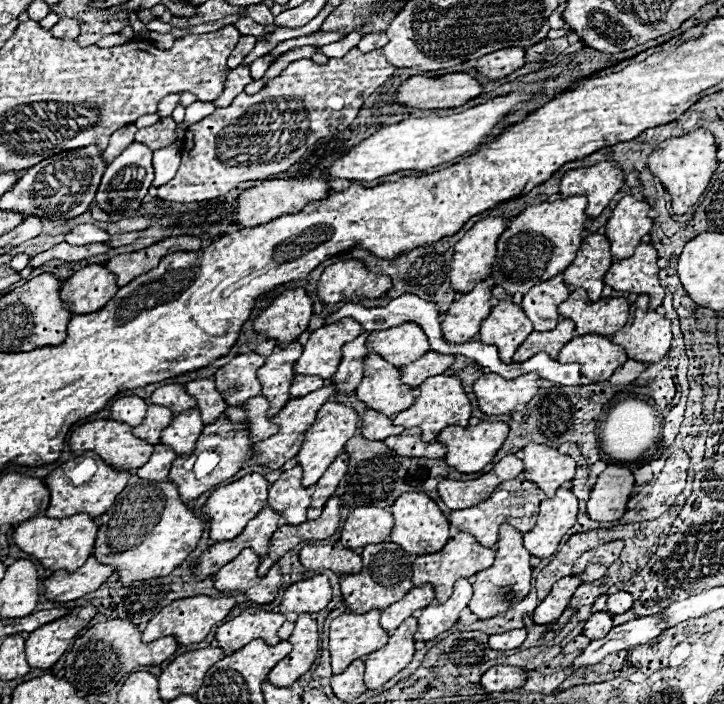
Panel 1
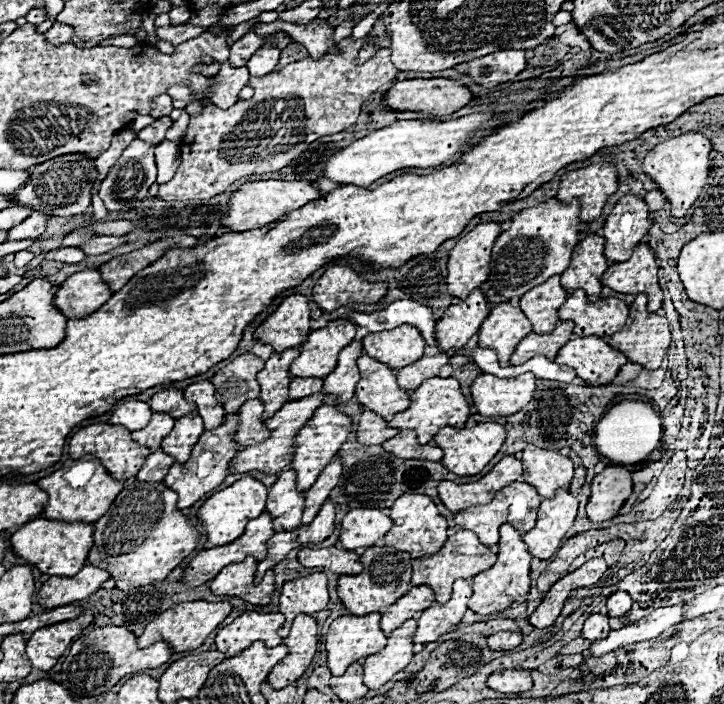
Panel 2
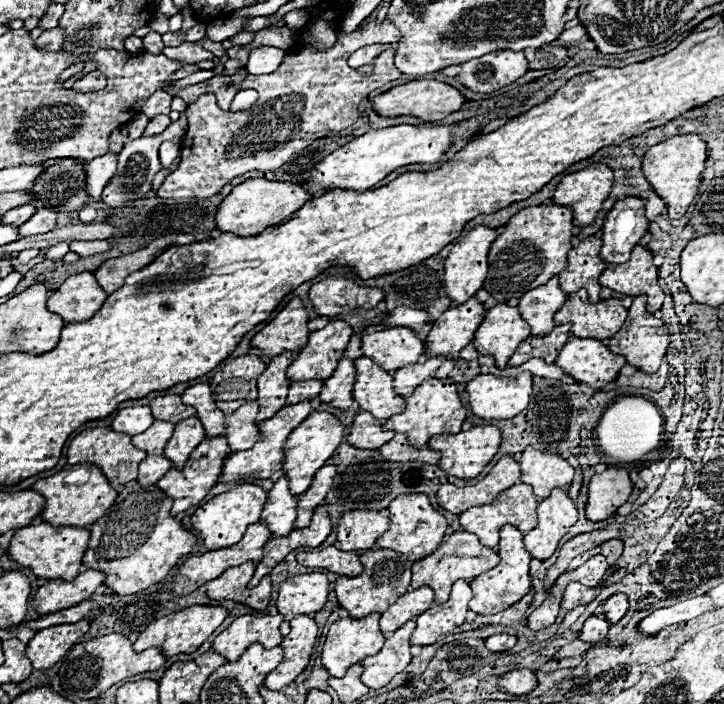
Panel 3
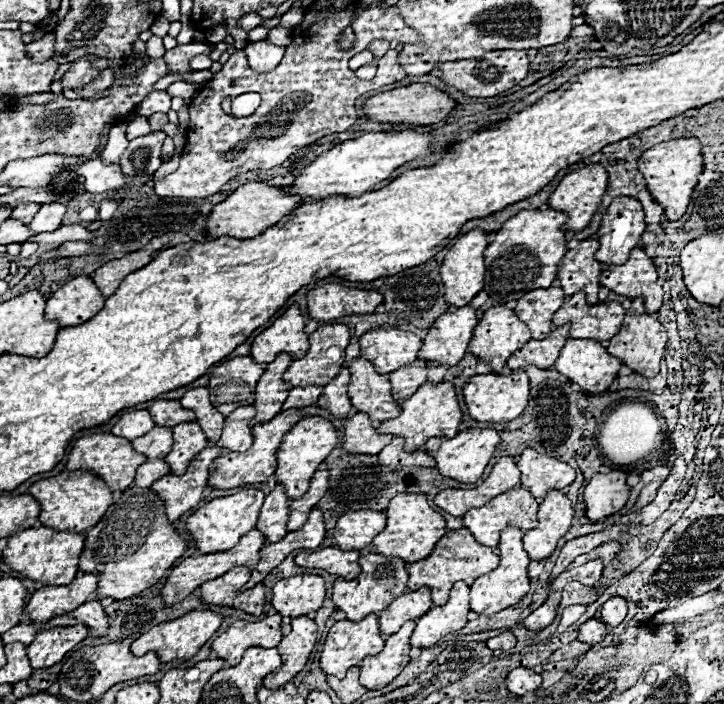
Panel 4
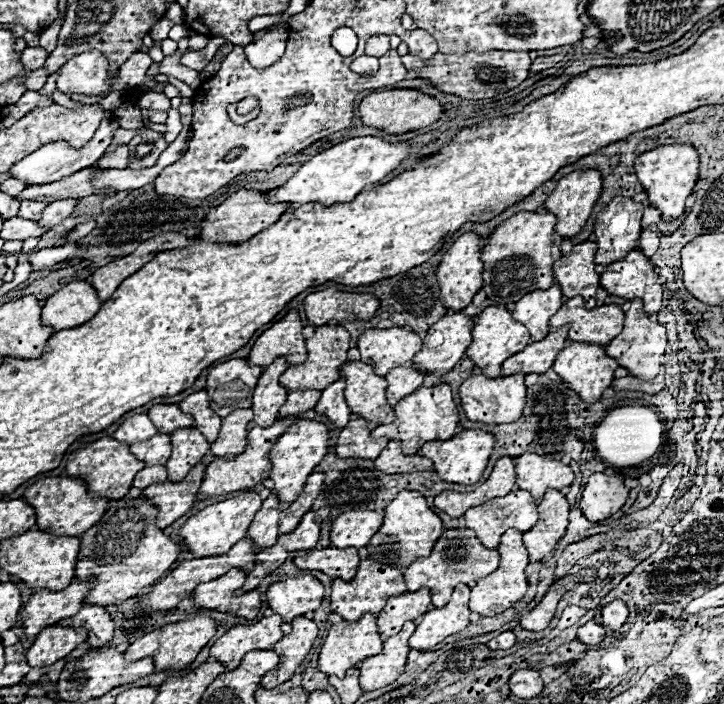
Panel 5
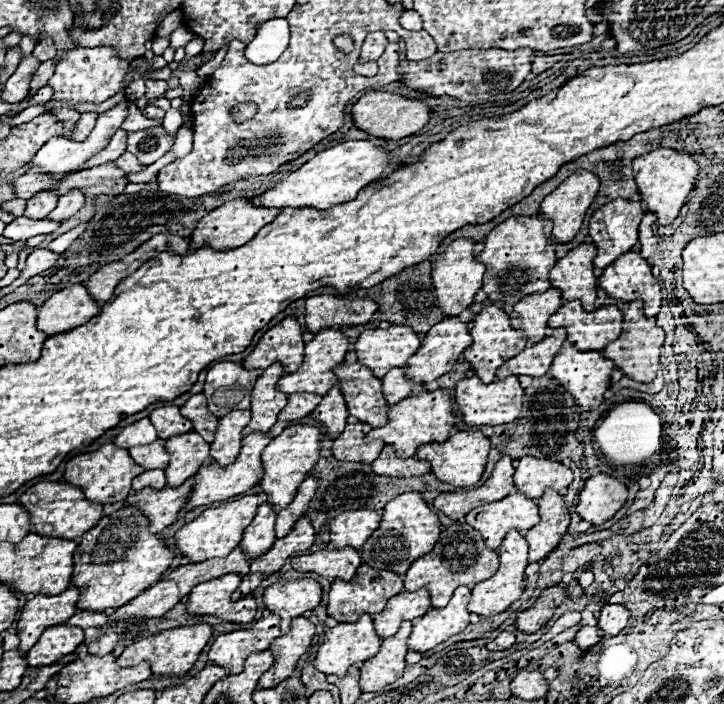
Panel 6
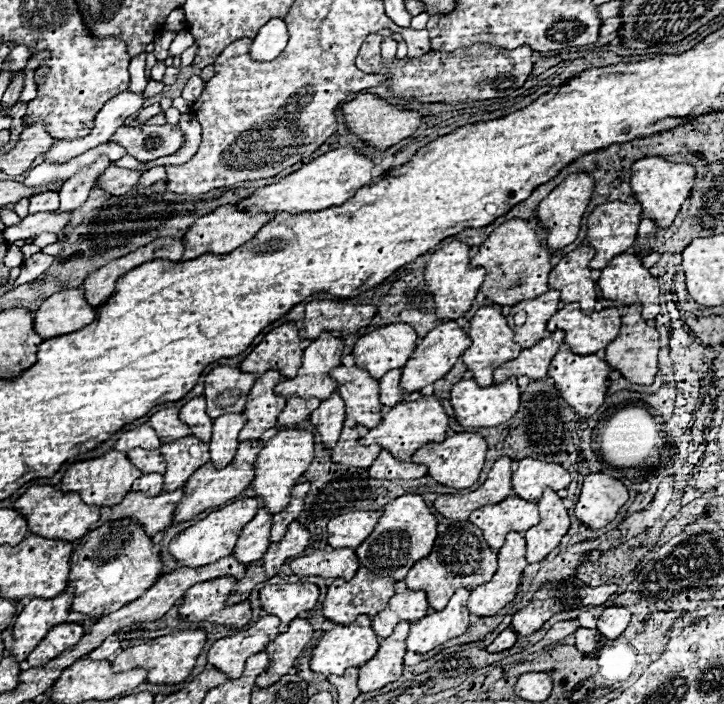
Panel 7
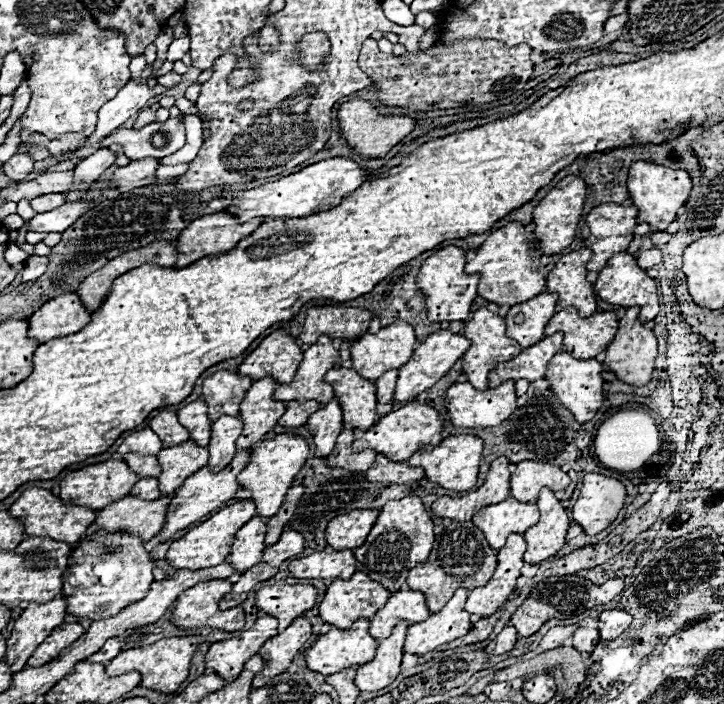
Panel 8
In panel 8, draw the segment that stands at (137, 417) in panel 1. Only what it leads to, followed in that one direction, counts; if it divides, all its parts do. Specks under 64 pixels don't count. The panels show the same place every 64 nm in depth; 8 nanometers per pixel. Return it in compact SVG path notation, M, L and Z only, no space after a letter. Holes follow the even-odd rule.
M150 428L134 432L118 446L118 454L134 452L140 456L156 456L160 450L162 450L162 442L154 432L150 432Z

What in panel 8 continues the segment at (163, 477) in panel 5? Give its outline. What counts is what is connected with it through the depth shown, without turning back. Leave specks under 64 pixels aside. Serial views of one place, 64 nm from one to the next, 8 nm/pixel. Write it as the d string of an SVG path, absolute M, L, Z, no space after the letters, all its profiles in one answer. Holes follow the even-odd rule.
M158 478L138 480L130 494L140 498L140 500L154 500L154 498L158 498L160 496L160 492L158 492Z

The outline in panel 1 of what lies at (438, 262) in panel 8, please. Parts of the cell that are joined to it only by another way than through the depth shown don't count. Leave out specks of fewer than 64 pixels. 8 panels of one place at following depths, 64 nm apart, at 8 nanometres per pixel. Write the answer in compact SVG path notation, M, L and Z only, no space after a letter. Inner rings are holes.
M486 218L474 224L474 228L470 228L464 238L460 242L456 242L454 246L454 256L452 256L452 264L450 264L450 286L460 292L466 294L470 292L478 282L484 282L490 276L490 268L496 256L496 242L498 236L506 230L508 220L502 218Z

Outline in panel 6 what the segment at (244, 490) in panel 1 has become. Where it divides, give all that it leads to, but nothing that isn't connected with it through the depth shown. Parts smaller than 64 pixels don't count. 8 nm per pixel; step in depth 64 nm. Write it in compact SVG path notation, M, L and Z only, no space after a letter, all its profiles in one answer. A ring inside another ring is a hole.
M244 496L240 500L226 502L226 504L218 506L218 508L204 510L200 518L196 518L194 522L186 524L184 528L180 528L176 532L174 546L176 546L178 554L180 556L188 556L192 564L228 556L238 546L238 542L242 540L244 528L254 520L256 508L258 508L258 496Z

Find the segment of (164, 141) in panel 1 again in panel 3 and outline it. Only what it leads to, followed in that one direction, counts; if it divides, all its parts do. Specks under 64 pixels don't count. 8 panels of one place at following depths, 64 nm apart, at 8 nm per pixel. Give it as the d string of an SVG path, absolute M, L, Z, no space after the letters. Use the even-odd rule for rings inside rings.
M166 114L154 116L154 118L148 122L148 126L146 126L146 130L144 130L144 136L156 136L156 134L162 134L168 126L170 126L170 118L168 118Z

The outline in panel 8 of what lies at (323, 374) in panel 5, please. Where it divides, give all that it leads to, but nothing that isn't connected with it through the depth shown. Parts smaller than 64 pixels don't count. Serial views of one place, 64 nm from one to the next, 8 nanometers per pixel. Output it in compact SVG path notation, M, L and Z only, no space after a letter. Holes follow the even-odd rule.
M320 336L316 344L312 344L298 366L296 378L292 384L278 386L274 392L274 400L290 402L290 400L316 400L326 404L334 398L330 384L324 384L324 374L338 362L338 350L328 336Z

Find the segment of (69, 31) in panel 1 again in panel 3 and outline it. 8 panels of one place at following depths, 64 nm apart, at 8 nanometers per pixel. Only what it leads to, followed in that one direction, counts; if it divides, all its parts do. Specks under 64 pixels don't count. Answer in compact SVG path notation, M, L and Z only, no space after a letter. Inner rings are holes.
M52 28L52 30L44 30L38 38L36 38L36 48L38 50L60 50L62 48L62 40L64 40L64 32L60 28Z

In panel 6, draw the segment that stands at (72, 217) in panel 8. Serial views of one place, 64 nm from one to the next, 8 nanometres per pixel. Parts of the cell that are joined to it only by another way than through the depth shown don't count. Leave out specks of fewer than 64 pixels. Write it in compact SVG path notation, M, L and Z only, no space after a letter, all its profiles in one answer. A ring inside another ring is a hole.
M20 216L16 218L14 222L10 222L6 228L4 228L4 238L10 238L14 242L18 240L28 240L32 236L38 236L38 234L50 234L54 232L56 228L60 226L60 222L54 222L50 218L40 218L40 220L34 220L34 218L26 218L26 216Z

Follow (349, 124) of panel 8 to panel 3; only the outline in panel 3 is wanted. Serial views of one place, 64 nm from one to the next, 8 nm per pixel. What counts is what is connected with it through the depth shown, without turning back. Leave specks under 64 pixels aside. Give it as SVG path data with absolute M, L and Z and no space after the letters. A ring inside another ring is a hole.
M412 80L408 84L396 86L376 98L372 98L372 110L378 116L386 116L386 118L398 118L398 116L412 116L412 118L420 118L424 122L436 122L446 118L450 112L460 110L464 104L462 94L442 82L436 80Z

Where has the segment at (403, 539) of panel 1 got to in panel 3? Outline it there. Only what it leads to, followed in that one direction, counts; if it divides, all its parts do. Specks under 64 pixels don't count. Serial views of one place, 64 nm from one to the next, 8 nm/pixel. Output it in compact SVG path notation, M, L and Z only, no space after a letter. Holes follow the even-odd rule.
M400 494L396 496L390 506L390 528L376 540L374 548L388 548L400 554L406 554L408 560L420 560L422 556L430 556L430 552L434 552L434 548L438 548L438 544L444 538L444 532L448 528L446 518L436 512L430 506L430 500L426 494Z

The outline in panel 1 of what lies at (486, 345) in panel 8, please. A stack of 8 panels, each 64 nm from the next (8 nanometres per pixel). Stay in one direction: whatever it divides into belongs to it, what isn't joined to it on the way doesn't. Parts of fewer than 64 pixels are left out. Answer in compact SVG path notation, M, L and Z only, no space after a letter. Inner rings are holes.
M500 302L482 322L480 342L494 344L500 352L500 360L508 364L512 362L514 348L518 348L518 344L522 344L532 330L532 322L526 318L520 306L512 302Z

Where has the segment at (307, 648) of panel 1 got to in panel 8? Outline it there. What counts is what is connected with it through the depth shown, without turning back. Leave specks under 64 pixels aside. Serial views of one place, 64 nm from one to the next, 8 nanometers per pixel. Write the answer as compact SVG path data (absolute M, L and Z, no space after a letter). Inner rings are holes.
M296 618L282 634L272 636L260 650L258 654L264 660L262 672L258 672L252 680L252 688L262 688L270 676L278 676L278 672L284 672L290 662L294 660L296 654L304 648L308 638L312 636L312 626L306 618Z

